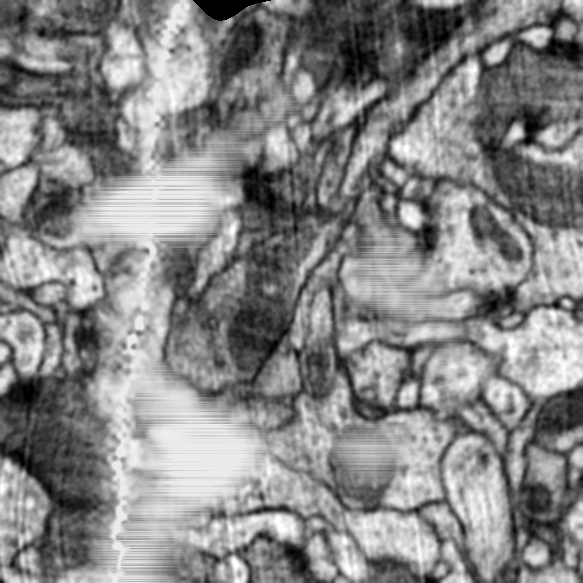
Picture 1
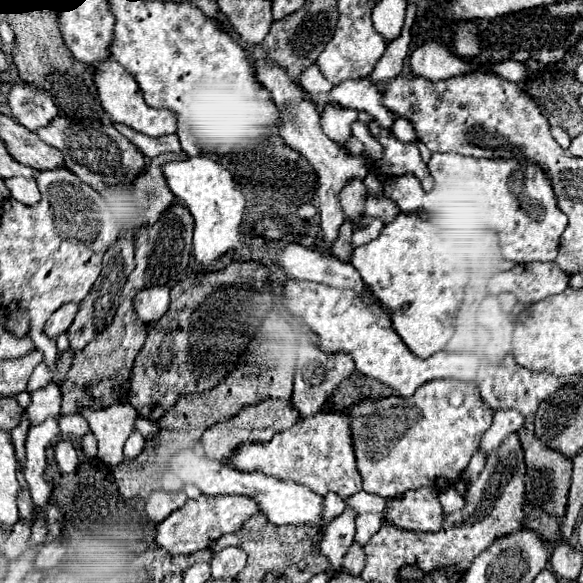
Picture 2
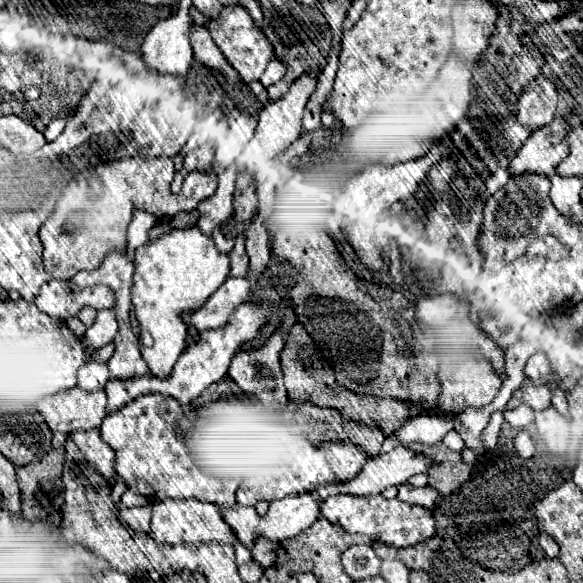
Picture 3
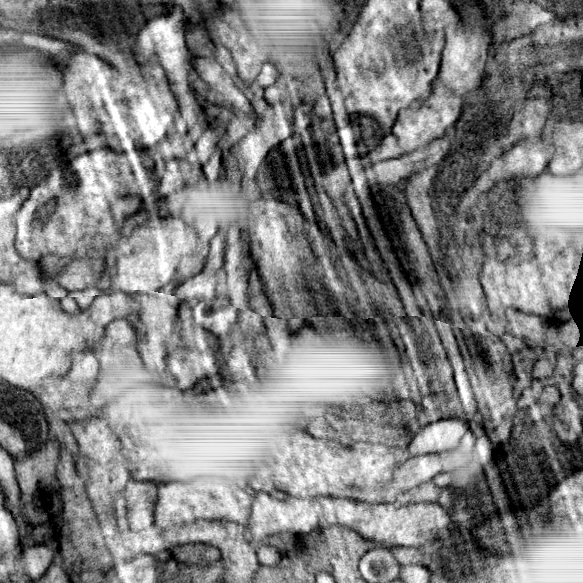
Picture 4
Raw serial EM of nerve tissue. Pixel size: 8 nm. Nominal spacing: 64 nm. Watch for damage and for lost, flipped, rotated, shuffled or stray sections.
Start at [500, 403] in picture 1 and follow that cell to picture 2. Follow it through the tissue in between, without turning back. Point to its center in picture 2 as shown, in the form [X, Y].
[499, 323]

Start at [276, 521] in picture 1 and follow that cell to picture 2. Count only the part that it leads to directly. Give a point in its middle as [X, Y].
[199, 523]

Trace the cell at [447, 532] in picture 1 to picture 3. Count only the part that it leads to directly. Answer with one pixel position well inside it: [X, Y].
[130, 500]

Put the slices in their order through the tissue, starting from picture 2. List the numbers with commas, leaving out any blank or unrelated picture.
2, 3, 4, 1

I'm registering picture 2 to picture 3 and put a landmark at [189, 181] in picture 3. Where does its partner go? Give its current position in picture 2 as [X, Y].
[412, 178]

